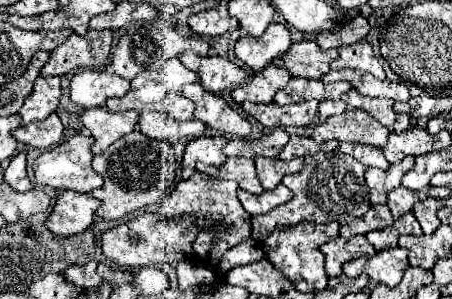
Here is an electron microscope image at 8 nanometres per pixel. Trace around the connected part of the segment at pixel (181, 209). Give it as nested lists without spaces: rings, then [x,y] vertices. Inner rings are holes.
[[[195,173],[187,181],[179,181],[175,189],[161,201],[161,207],[157,209],[159,219],[175,219],[175,217],[191,217],[197,227],[197,239],[193,243],[193,251],[201,265],[217,273],[217,279],[225,279],[225,273],[219,267],[219,261],[223,255],[239,245],[241,241],[251,239],[251,215],[243,211],[243,205],[237,199],[237,183],[235,181],[223,181],[223,179],[211,179],[203,173]]]

